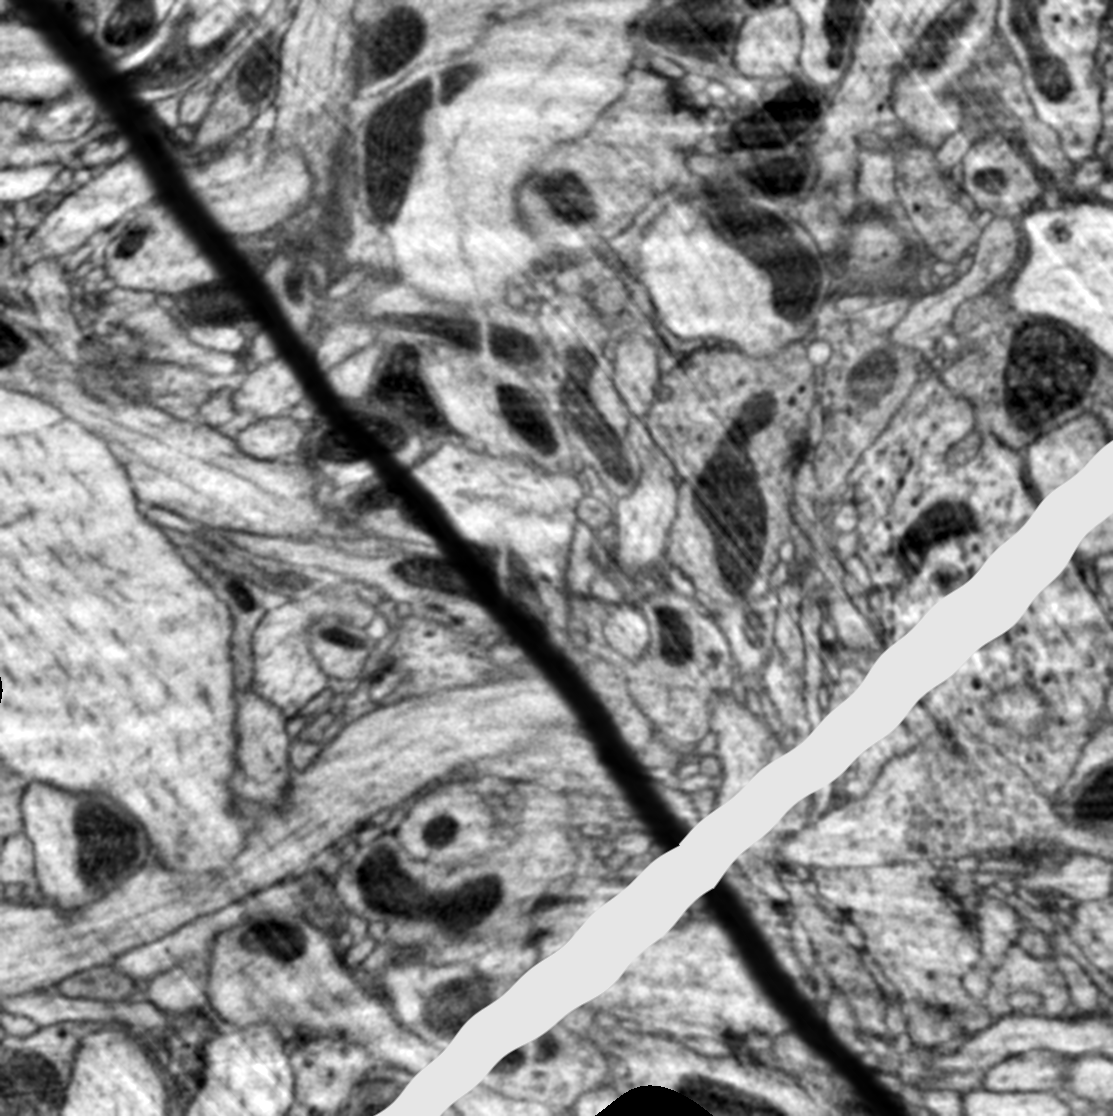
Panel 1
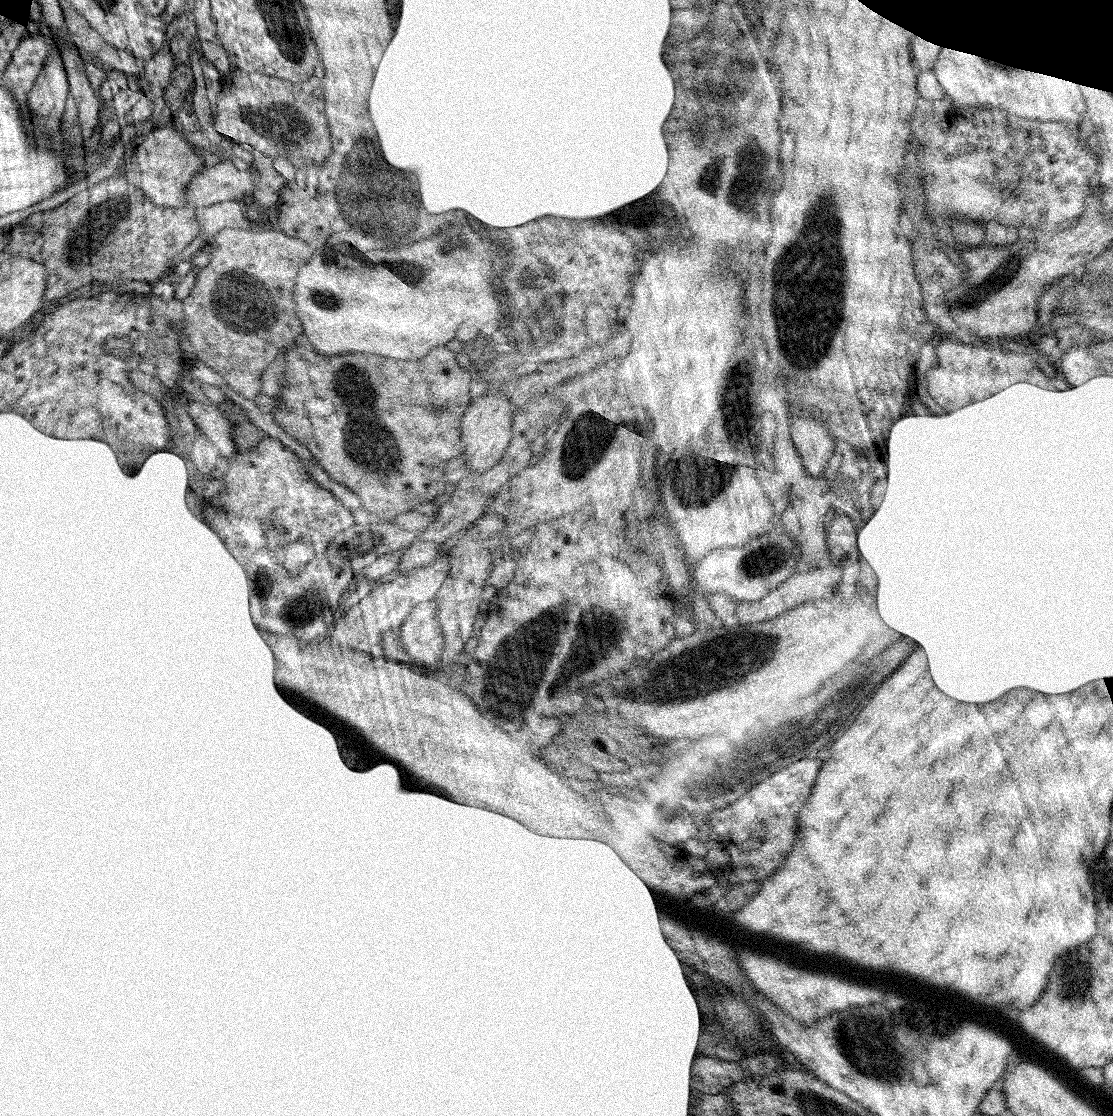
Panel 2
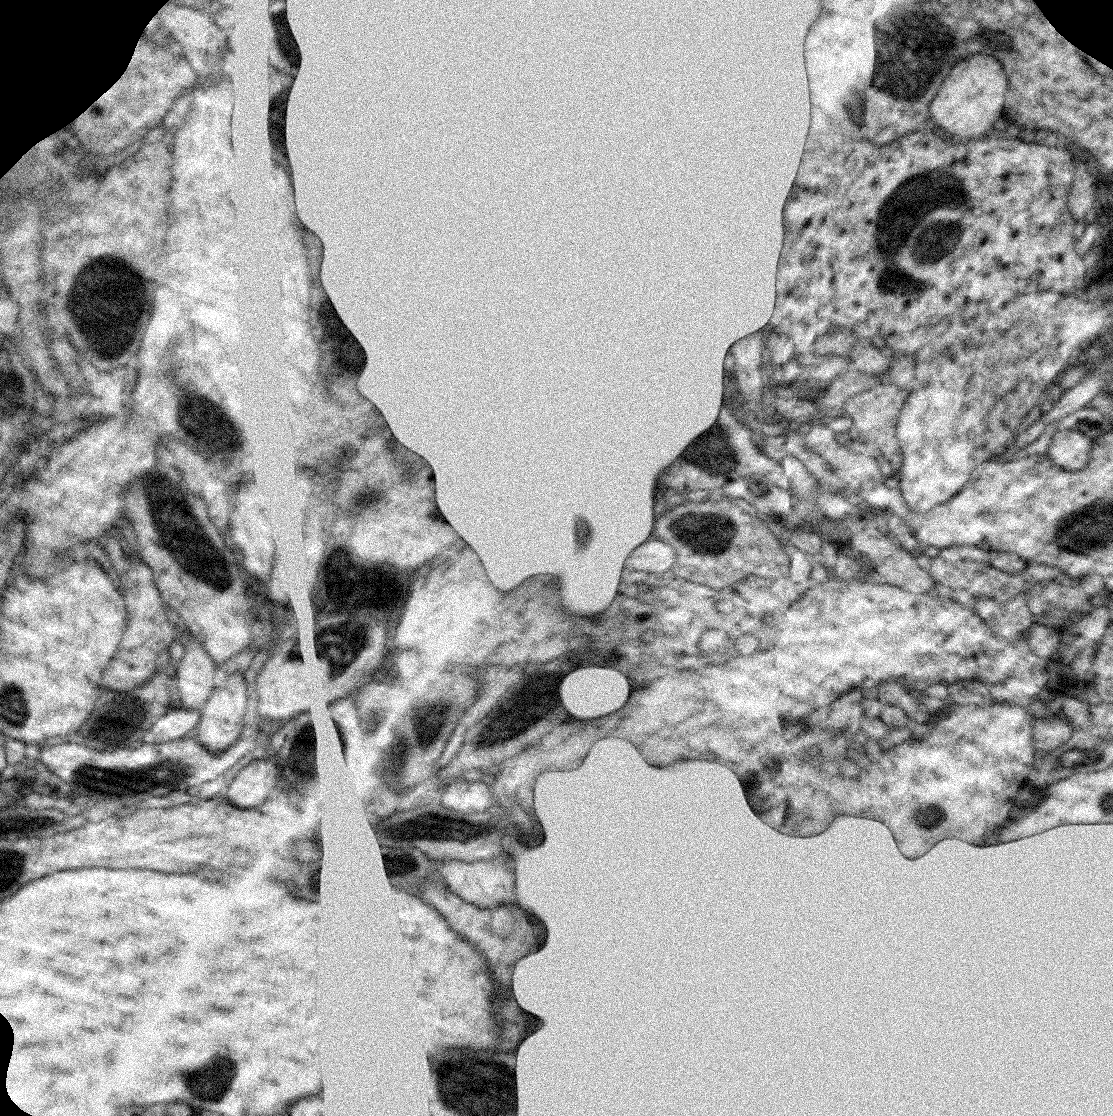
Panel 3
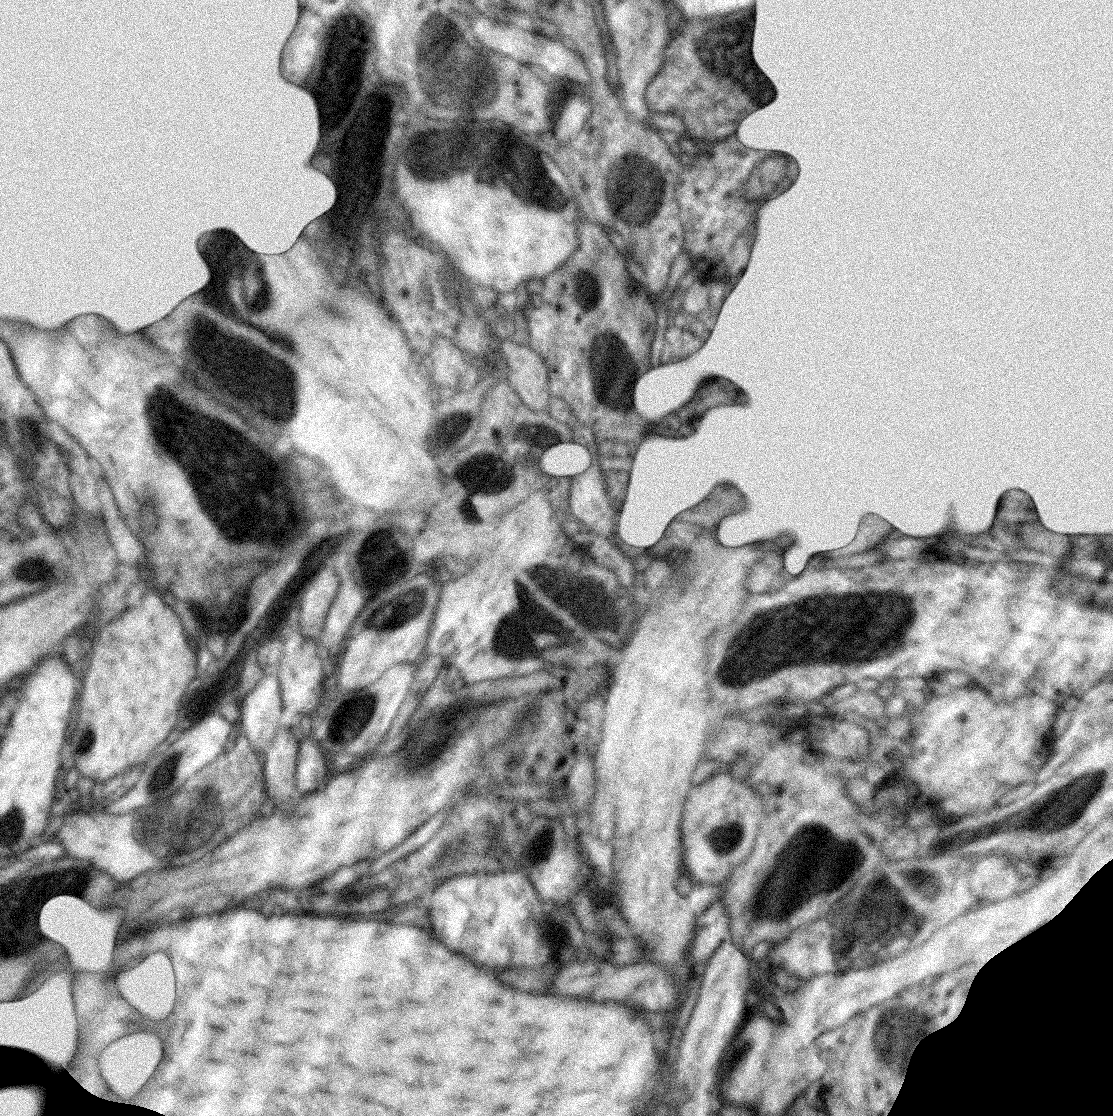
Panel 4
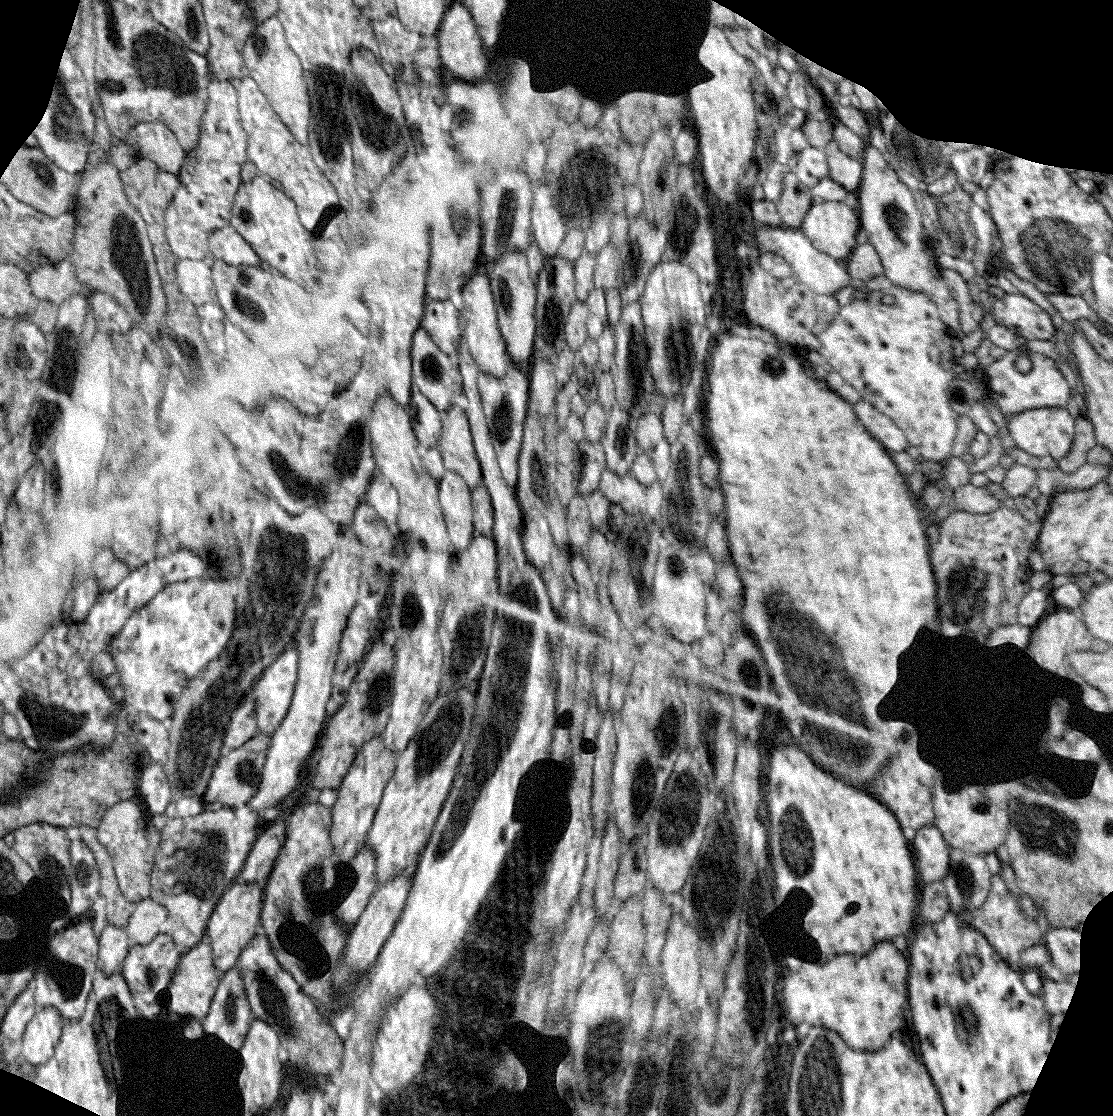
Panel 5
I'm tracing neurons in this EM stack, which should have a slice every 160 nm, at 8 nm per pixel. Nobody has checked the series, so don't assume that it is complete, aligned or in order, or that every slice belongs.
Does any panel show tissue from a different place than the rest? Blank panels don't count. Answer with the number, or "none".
5

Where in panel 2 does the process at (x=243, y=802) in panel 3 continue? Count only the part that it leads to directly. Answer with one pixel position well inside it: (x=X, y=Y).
(x=842, y=539)

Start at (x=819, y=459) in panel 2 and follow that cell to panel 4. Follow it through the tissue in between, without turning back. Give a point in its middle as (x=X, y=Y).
(x=319, y=597)

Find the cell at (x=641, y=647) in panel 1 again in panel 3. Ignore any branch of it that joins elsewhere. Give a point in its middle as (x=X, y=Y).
(x=656, y=555)

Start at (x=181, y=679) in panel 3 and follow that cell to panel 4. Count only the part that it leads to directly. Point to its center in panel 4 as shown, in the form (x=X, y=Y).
(x=261, y=712)

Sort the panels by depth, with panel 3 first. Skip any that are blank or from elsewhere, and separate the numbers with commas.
3, 1, 4, 2

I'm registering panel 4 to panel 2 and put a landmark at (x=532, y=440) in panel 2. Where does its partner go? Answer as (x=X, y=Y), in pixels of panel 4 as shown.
(x=524, y=435)

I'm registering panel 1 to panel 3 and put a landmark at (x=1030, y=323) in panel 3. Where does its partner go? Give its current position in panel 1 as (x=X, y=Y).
(x=1009, y=789)

